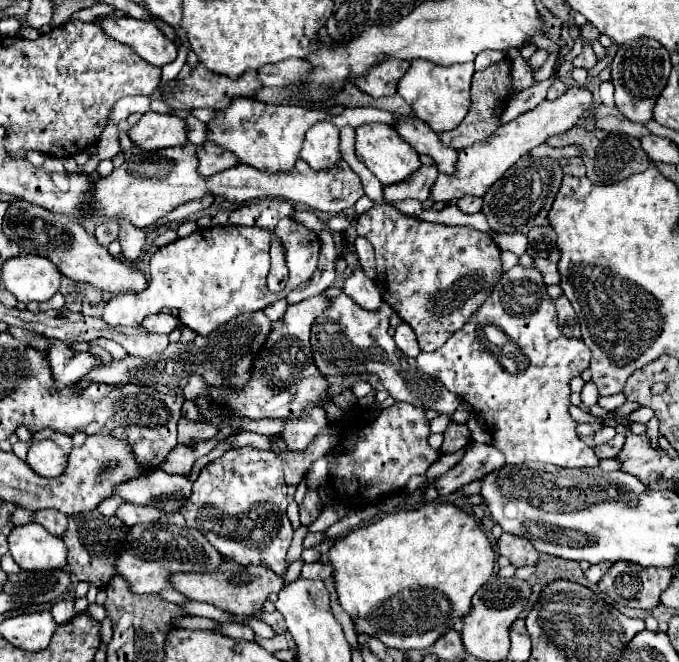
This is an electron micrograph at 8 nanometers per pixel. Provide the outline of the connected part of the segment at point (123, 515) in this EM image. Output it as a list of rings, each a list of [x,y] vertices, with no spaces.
[[[132,503],[120,505],[114,515],[128,527],[132,527],[136,523],[152,523],[152,521],[158,521],[164,517],[156,507],[144,507],[144,505],[132,505]]]

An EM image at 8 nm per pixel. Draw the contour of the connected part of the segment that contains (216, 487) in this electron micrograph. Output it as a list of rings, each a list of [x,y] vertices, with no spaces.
[[[240,447],[226,451],[202,469],[194,481],[194,493],[180,513],[222,557],[240,565],[264,565],[284,577],[288,569],[286,551],[294,535],[292,523],[286,517],[286,491],[282,459],[274,451]]]

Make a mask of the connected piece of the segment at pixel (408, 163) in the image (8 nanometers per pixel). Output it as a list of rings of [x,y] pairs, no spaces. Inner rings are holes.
[[[368,123],[356,129],[356,157],[380,179],[382,185],[400,183],[420,167],[418,153],[396,131],[392,131],[390,125],[382,123]]]

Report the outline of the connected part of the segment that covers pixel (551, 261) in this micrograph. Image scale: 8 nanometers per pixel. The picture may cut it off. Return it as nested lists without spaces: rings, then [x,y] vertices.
[[[550,225],[536,227],[528,233],[528,255],[534,259],[534,267],[544,275],[546,285],[558,285],[558,247],[556,247],[556,233]]]

